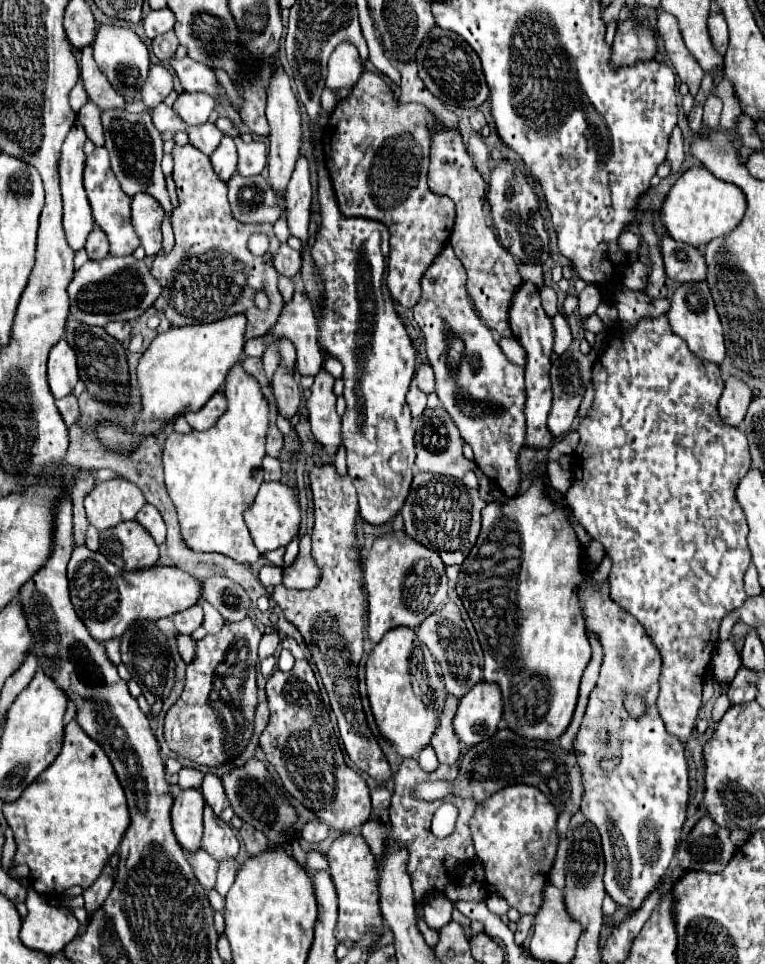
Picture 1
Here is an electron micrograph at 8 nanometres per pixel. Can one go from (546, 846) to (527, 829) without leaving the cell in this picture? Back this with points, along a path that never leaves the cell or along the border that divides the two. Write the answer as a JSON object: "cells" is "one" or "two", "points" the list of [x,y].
{"cells":"one","points":[[539,818]]}

